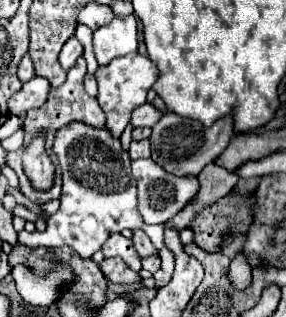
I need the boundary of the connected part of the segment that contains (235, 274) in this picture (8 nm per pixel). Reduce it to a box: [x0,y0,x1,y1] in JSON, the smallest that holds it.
[228,254,252,290]

